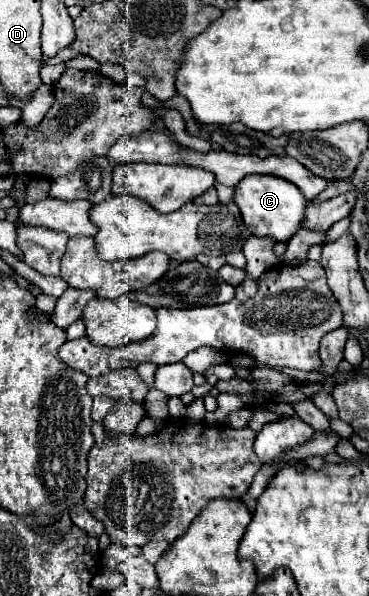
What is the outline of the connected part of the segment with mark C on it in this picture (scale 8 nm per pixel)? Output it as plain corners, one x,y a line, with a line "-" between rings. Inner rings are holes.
250,175
236,185
234,203
238,205
244,225
256,237
272,237
276,241
288,241
304,225
308,201
302,191
286,179
274,175

